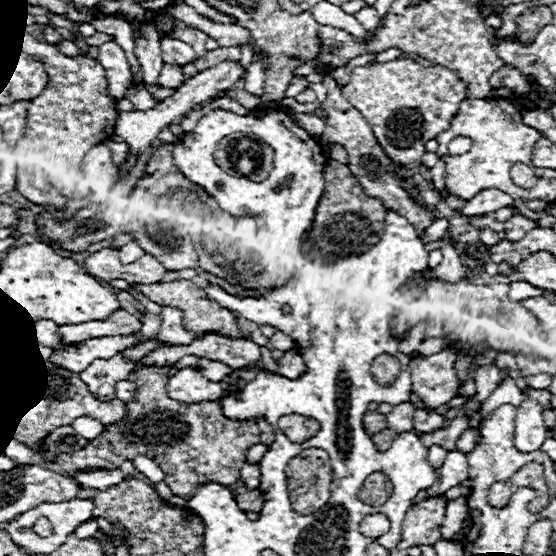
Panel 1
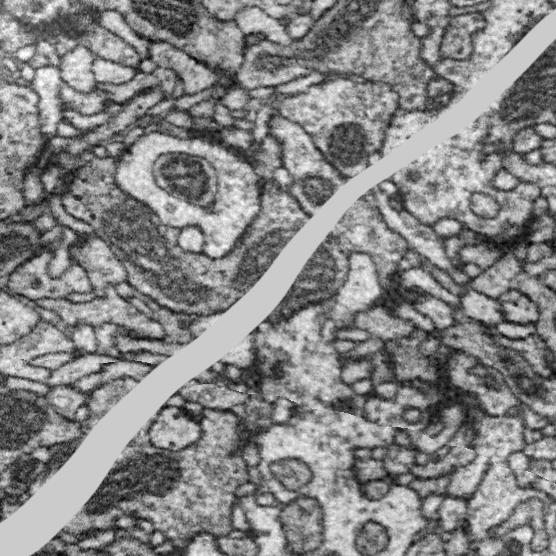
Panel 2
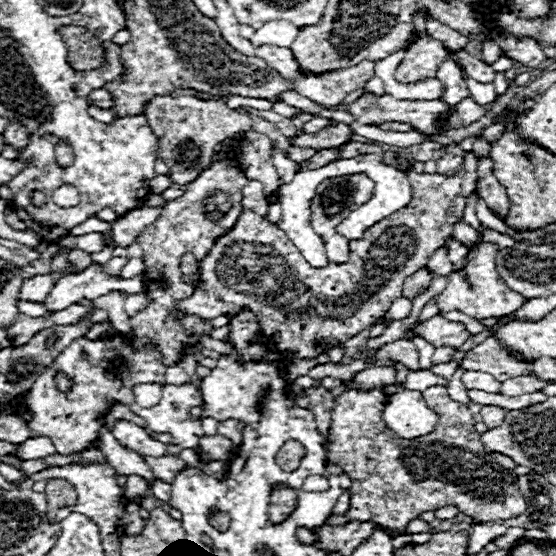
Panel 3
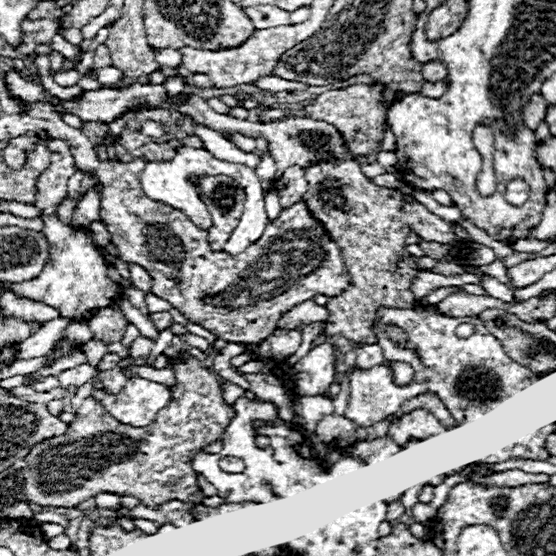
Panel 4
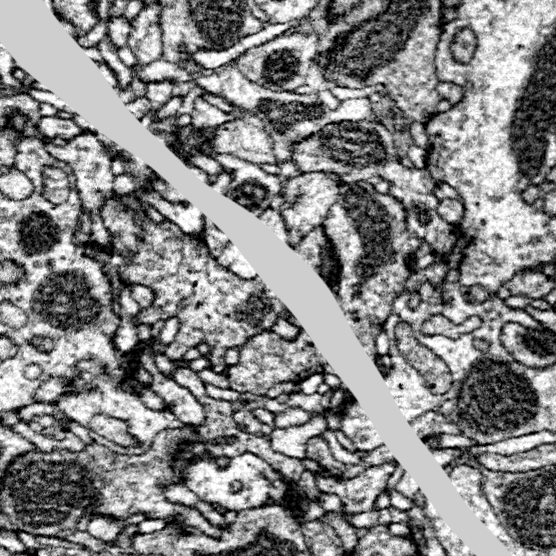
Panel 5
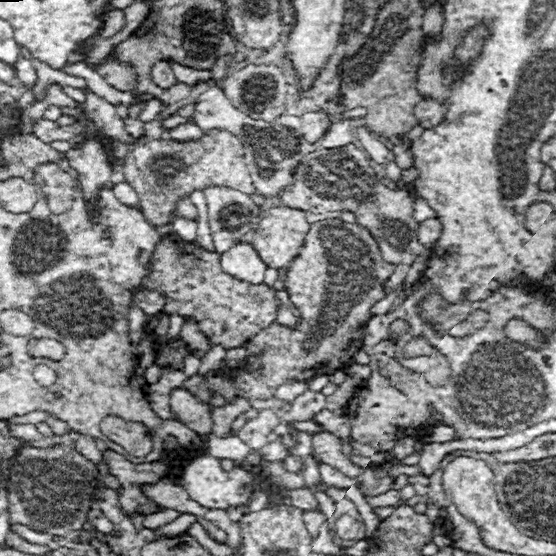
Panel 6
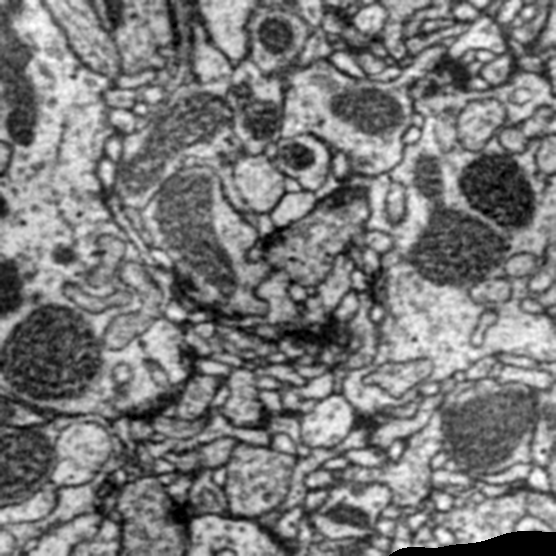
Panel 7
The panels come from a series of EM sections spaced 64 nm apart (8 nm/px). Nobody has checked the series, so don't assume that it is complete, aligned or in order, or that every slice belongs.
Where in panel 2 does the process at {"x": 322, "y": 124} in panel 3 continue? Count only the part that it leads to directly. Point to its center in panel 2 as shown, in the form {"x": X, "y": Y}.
{"x": 222, "y": 115}

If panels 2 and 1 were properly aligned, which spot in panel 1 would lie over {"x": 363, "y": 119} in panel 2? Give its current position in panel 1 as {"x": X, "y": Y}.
{"x": 422, "y": 104}

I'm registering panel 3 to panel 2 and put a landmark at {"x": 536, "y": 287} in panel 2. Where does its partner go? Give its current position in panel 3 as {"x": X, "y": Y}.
{"x": 21, "y": 270}

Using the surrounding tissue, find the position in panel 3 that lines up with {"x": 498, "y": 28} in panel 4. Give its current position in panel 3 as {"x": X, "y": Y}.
{"x": 41, "y": 67}

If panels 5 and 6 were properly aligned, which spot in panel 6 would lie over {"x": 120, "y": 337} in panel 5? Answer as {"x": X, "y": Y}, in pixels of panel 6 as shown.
{"x": 126, "y": 341}

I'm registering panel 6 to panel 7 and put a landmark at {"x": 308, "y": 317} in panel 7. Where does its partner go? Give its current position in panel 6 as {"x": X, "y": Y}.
{"x": 226, "y": 375}

